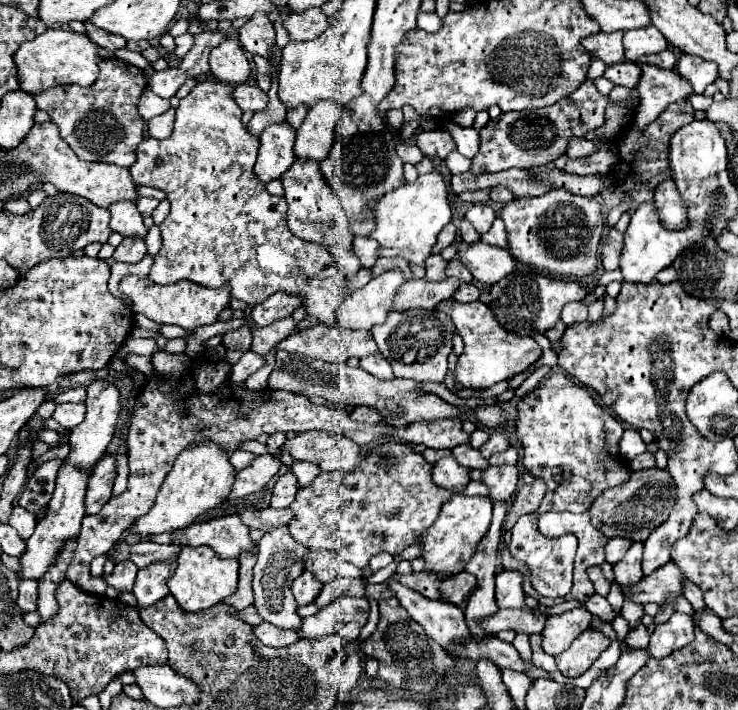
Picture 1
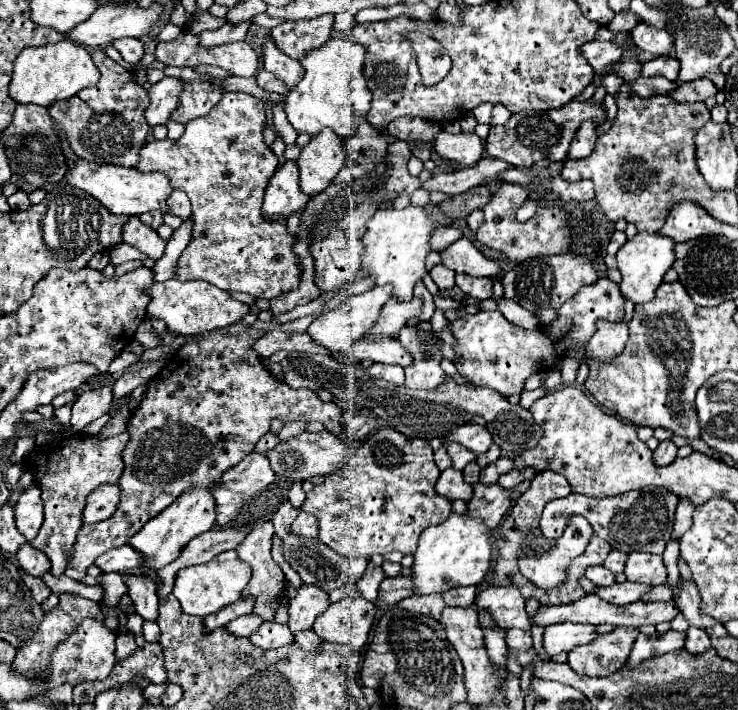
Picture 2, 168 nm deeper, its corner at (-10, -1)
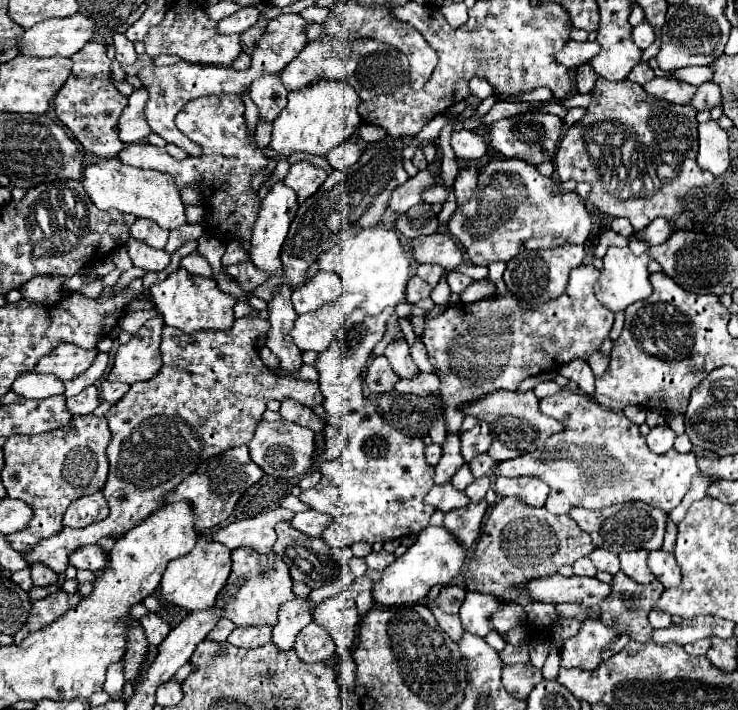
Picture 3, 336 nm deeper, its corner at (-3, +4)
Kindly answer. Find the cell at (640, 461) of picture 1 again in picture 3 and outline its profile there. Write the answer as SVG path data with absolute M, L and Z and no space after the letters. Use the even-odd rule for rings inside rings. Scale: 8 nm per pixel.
M657 425L651 429L651 433L647 435L647 445L653 453L665 453L673 447L675 441L675 431L669 425Z

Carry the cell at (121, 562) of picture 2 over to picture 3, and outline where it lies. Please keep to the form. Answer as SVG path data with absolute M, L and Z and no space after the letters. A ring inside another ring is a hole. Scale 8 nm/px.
M83 545L79 547L77 551L73 551L69 555L69 563L75 567L75 569L89 569L93 573L101 571L107 563L107 555L101 553L99 545Z

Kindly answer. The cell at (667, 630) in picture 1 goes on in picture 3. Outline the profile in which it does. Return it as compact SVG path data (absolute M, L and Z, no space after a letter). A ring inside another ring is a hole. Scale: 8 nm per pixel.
M701 639L701 641L695 641L695 643L687 643L685 651L689 655L705 655L709 647L711 647L711 639Z

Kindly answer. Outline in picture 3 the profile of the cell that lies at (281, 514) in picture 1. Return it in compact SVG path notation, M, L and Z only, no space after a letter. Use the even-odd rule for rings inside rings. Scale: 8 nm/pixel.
M307 509L303 513L297 513L291 521L291 525L301 531L301 533L307 533L311 537L321 537L321 533L325 531L325 527L331 523L331 517L325 515L325 513L319 513L319 511L313 511L313 509Z

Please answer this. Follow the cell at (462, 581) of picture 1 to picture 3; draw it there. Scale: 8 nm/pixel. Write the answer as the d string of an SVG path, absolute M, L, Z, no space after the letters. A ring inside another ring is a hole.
M443 587L439 597L433 603L437 603L437 607L441 611L449 613L449 615L457 615L463 599L465 599L465 589L461 589L461 587Z

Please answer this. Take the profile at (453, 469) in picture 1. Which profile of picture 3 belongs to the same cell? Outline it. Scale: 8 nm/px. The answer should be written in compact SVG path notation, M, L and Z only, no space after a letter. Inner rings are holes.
M449 483L449 485L435 485L425 495L425 503L429 503L435 509L447 513L447 511L453 511L453 509L459 509L459 507L467 507L469 505L469 497L463 491L457 491Z

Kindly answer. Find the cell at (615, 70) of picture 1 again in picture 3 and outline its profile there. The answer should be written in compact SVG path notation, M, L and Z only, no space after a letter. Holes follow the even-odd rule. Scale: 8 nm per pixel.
M655 77L645 85L649 95L661 97L669 103L679 103L679 105L689 105L693 99L693 93L697 91L695 85L687 85L675 79L665 79L665 77Z

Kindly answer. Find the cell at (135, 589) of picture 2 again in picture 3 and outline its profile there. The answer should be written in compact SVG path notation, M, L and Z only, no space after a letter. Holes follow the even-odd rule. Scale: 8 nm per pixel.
M149 613L149 615L143 617L139 623L141 623L141 627L145 629L145 637L147 637L147 641L149 641L153 647L159 647L161 641L163 641L163 639L167 637L167 633L171 631L169 623L163 621L157 613Z

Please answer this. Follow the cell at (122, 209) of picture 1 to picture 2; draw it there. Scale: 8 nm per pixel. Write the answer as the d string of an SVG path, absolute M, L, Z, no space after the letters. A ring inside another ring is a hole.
M128 216L128 222L124 224L122 230L122 240L154 260L158 260L164 254L166 246L166 240L162 240L154 228L140 222L138 216Z

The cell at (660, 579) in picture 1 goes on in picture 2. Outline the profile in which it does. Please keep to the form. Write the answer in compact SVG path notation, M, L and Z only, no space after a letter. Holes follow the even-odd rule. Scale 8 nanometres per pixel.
M624 582L624 584L612 584L608 588L598 588L598 596L604 598L610 604L616 606L624 606L624 604L632 604L638 602L642 598L642 594L650 592L654 586L644 586L644 584L632 584L632 582Z

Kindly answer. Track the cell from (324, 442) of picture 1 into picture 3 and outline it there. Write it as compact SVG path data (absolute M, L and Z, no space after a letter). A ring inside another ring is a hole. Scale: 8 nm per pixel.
M279 419L275 423L269 423L269 421L259 421L257 423L257 429L255 429L255 435L253 439L247 443L249 447L249 455L251 459L267 473L267 475L273 475L273 477L279 477L279 479L291 479L295 475L303 475L311 469L313 465L313 451L315 451L315 433L305 429L305 427L299 427L299 425L293 425L285 419Z

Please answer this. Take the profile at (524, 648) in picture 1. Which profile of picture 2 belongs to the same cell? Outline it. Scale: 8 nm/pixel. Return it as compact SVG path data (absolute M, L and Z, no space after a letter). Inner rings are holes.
M488 586L476 598L476 608L486 608L498 626L531 631L528 614L524 610L524 596L518 586Z

